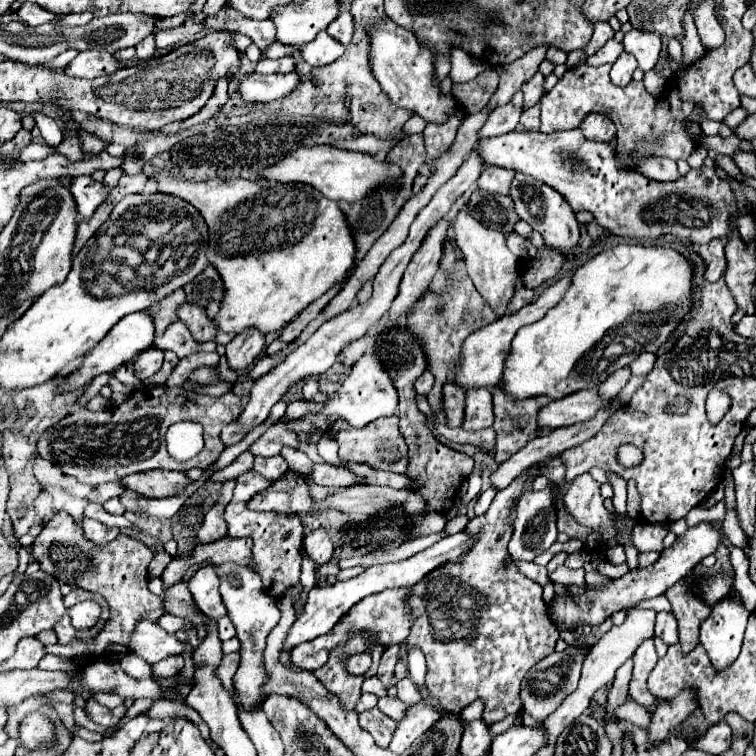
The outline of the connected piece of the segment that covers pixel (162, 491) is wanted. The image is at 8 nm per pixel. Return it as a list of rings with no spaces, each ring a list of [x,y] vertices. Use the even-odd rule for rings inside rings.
[[[151,470],[151,472],[137,472],[131,476],[125,476],[121,484],[137,494],[151,496],[151,498],[167,498],[191,484],[183,472],[171,472],[171,470]]]

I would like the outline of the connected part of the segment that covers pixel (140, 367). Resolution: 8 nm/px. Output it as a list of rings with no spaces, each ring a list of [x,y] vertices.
[[[149,348],[145,352],[141,352],[135,362],[133,362],[133,370],[135,370],[135,376],[143,382],[145,378],[153,376],[163,364],[163,350],[159,348]]]

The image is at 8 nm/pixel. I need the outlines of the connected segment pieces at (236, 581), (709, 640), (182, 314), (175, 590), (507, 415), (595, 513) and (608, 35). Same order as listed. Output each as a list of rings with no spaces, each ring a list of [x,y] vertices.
[[[225,562],[225,564],[215,566],[215,572],[221,580],[219,590],[227,608],[227,616],[231,618],[237,630],[237,638],[241,642],[241,648],[239,648],[241,662],[233,676],[233,686],[235,686],[237,696],[233,700],[237,708],[243,708],[245,712],[253,712],[265,700],[265,696],[261,694],[261,686],[267,682],[267,670],[263,666],[263,650],[265,650],[265,640],[269,632],[279,622],[279,608],[277,608],[275,598],[263,592],[263,582],[253,568],[247,568],[235,562]]]
[[[723,600],[711,608],[711,616],[703,622],[701,644],[715,670],[725,670],[737,660],[747,618],[749,610],[737,600]]]
[[[181,304],[177,308],[177,316],[181,318],[181,322],[189,328],[191,336],[195,336],[197,342],[215,342],[215,344],[229,344],[235,336],[233,334],[225,334],[225,332],[219,332],[215,328],[215,324],[211,324],[211,318],[205,314],[205,310],[197,304]]]
[[[177,582],[175,586],[171,586],[167,590],[167,598],[165,598],[165,608],[169,614],[175,614],[175,616],[181,616],[185,620],[189,620],[197,632],[199,632],[199,638],[205,638],[207,634],[207,626],[205,626],[205,618],[203,614],[199,612],[199,608],[195,606],[193,602],[193,596],[187,588],[187,582]]]
[[[499,386],[493,388],[493,412],[495,422],[493,430],[497,436],[495,442],[495,462],[501,464],[519,452],[529,440],[539,436],[537,412],[547,406],[547,400],[523,400],[523,404],[515,404],[511,396],[503,396]]]
[[[591,474],[577,476],[571,484],[569,490],[563,498],[567,514],[583,526],[589,526],[601,536],[615,536],[617,532],[613,530],[613,516],[605,510],[603,506],[603,496],[601,496],[601,484],[591,478]]]
[[[603,22],[603,24],[595,24],[595,30],[593,30],[593,36],[591,36],[591,40],[587,42],[587,46],[583,48],[585,50],[585,54],[587,56],[593,56],[607,40],[611,40],[613,38],[613,28],[607,24],[607,22]]]

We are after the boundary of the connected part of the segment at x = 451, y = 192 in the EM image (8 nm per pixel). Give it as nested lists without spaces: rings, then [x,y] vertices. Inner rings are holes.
[[[473,148],[469,160],[459,168],[459,172],[457,172],[447,184],[443,184],[443,186],[435,192],[433,200],[417,214],[417,220],[411,224],[411,230],[409,230],[407,240],[387,256],[387,260],[383,262],[383,266],[379,268],[377,276],[375,276],[375,280],[373,280],[373,296],[371,296],[365,304],[357,304],[355,308],[349,308],[349,310],[345,310],[343,314],[327,320],[309,340],[305,340],[305,342],[303,342],[301,346],[297,346],[295,350],[291,350],[281,364],[277,364],[271,372],[263,374],[261,378],[255,380],[255,384],[253,384],[253,388],[251,388],[249,404],[245,406],[245,410],[241,412],[241,418],[239,418],[239,424],[241,424],[241,426],[253,428],[253,426],[265,422],[267,416],[269,416],[269,412],[271,412],[271,408],[273,408],[273,404],[279,402],[279,400],[283,398],[283,394],[285,394],[291,386],[295,386],[297,382],[301,382],[301,380],[307,378],[307,376],[321,376],[323,372],[327,372],[327,370],[335,364],[341,348],[343,348],[347,342],[361,338],[361,336],[369,330],[371,324],[375,324],[377,320],[381,320],[383,314],[389,312],[391,302],[395,300],[395,296],[397,296],[397,292],[399,292],[399,282],[401,282],[401,278],[403,278],[403,272],[405,272],[407,264],[411,262],[413,252],[417,252],[419,244],[423,242],[423,236],[427,234],[427,228],[431,228],[431,220],[435,220],[435,216],[447,216],[447,212],[449,212],[451,204],[457,200],[457,196],[461,196],[463,192],[467,192],[469,188],[473,188],[473,184],[477,182],[479,174],[481,174],[481,166],[483,166],[483,162],[479,160],[479,152],[477,152],[477,148]]]

